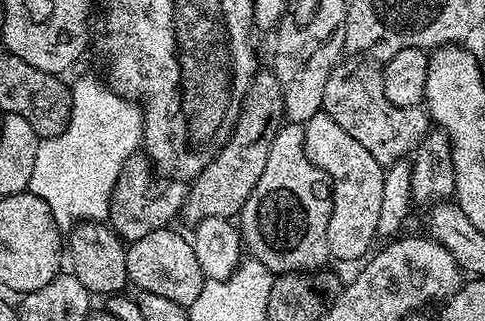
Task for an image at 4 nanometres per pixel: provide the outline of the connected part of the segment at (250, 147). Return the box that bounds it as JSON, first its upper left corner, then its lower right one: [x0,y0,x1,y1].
[182,69,283,225]

